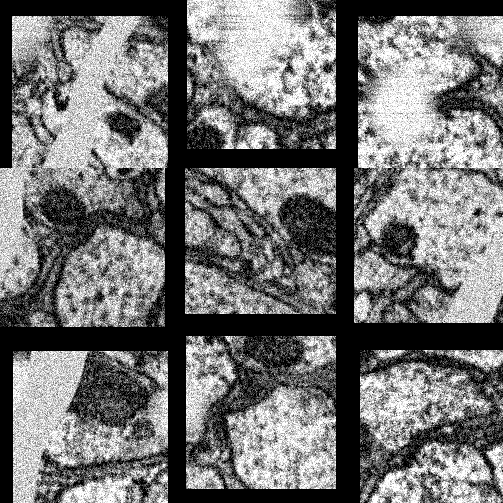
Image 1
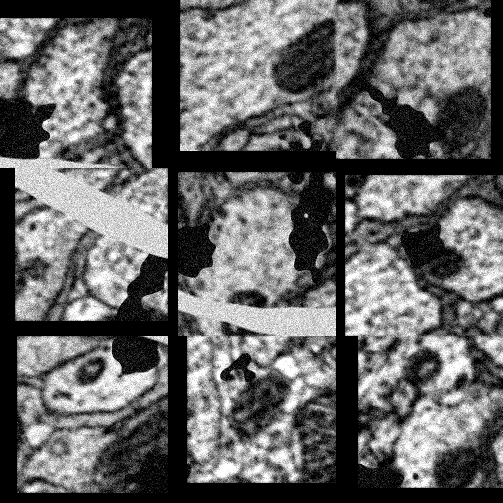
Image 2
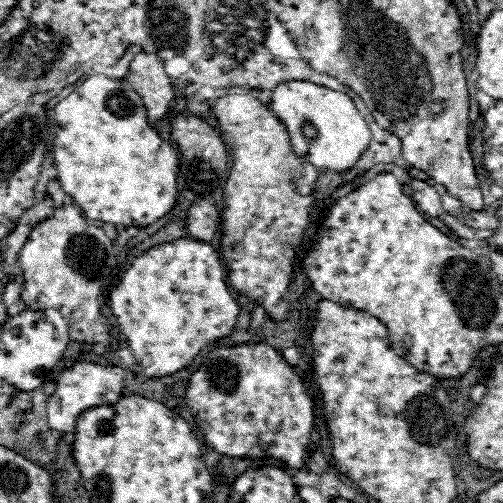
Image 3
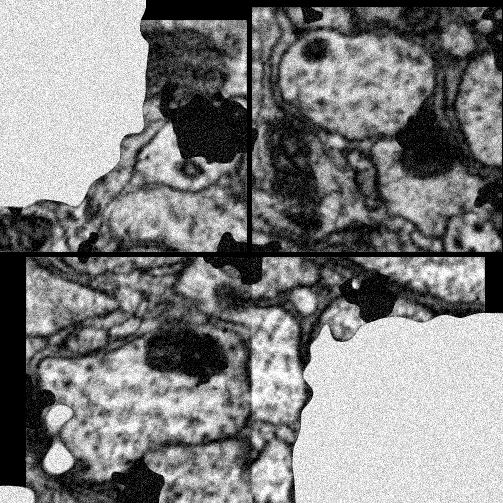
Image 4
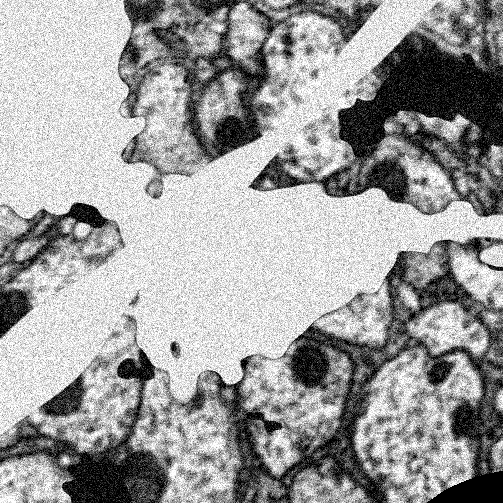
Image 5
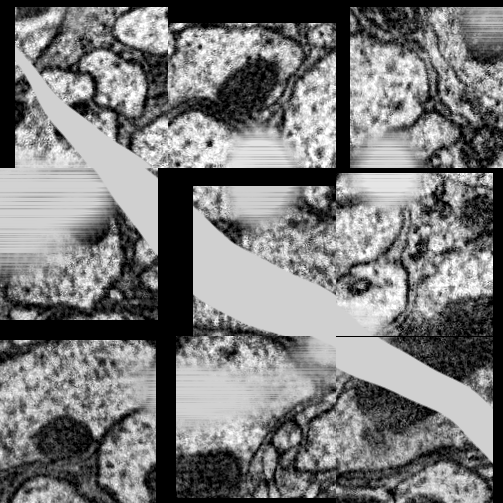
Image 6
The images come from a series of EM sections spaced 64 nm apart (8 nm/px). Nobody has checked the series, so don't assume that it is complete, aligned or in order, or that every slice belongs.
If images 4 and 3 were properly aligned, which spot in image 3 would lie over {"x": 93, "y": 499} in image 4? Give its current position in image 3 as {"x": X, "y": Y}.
{"x": 299, "y": 293}

